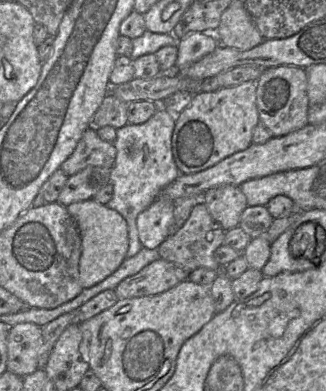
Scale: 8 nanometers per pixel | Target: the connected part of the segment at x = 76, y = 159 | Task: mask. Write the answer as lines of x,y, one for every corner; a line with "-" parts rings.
88,128
74,152
61,164
60,168
68,176
72,176
90,166
112,168
115,158
114,144
101,139
95,130

